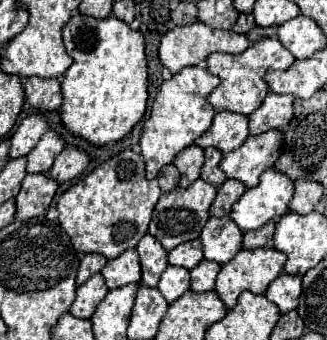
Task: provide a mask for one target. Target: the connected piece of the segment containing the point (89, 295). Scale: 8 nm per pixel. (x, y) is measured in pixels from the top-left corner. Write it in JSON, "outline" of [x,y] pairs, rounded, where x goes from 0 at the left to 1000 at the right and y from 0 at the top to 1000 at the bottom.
{"outline":[[[287,806],[275,812],[275,824],[263,824],[263,835],[239,841],[232,882],[220,888],[208,918],[232,935],[275,935],[287,906],[324,865],[330,865],[330,847],[318,835],[318,818],[306,806]]]}

